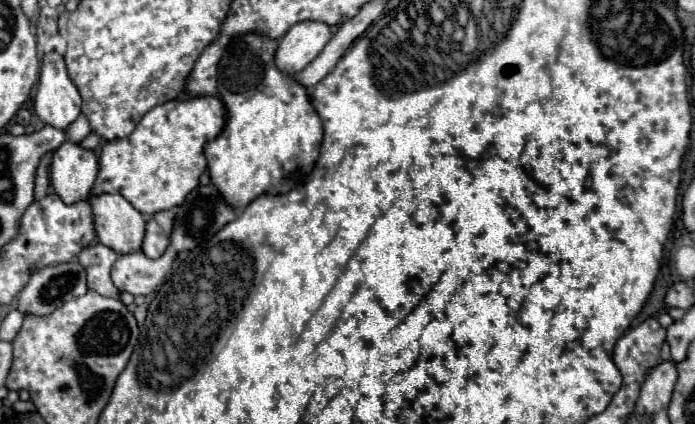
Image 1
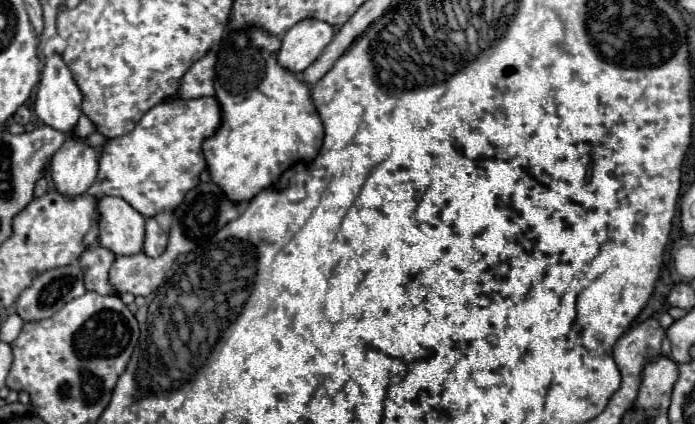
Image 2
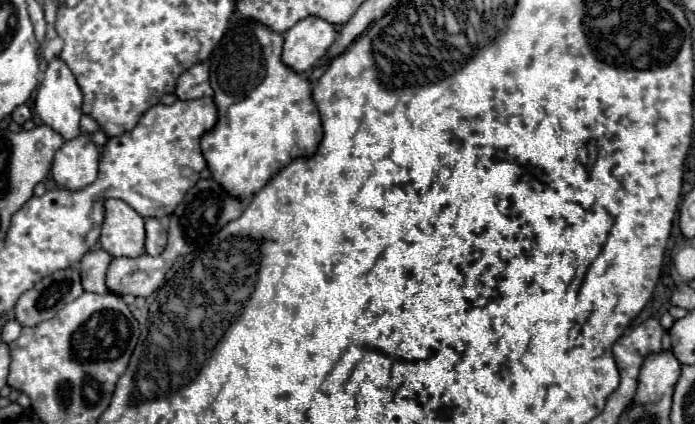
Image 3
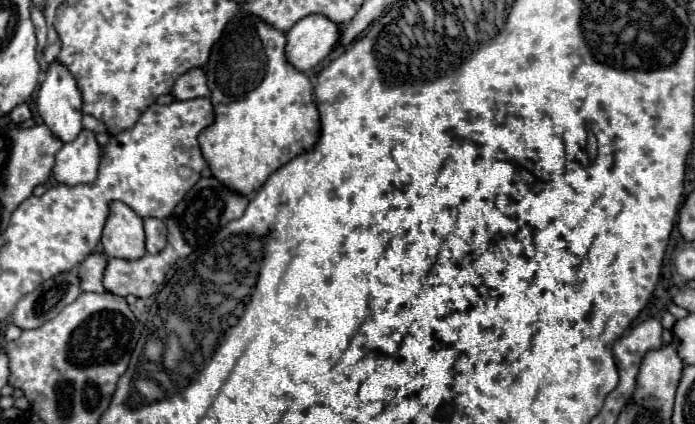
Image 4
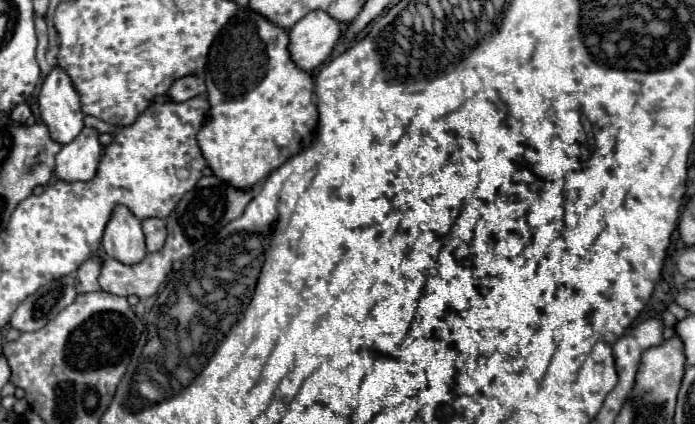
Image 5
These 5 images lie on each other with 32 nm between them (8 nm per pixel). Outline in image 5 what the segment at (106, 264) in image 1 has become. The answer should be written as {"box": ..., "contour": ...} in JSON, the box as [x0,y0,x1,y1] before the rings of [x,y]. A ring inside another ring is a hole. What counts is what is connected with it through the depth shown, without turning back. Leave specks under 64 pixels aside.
{"box":[76,258,100,294],"contour":[[[98,258],[86,260],[78,268],[78,272],[76,272],[76,290],[80,294],[100,290],[100,286],[98,286],[98,274],[100,274],[100,260]]]}

